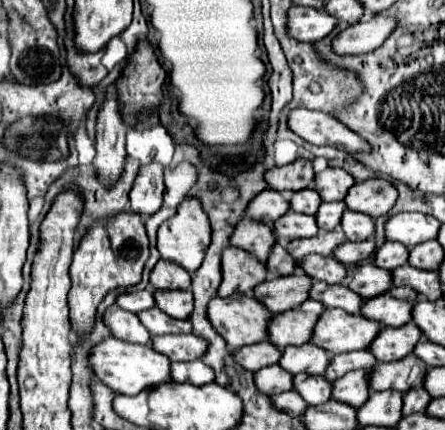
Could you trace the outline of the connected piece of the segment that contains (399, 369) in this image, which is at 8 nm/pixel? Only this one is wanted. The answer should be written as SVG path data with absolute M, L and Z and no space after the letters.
M409 355L393 363L375 363L367 373L367 383L371 391L401 391L407 393L413 387L421 387L421 377L425 377L425 365L417 357Z

